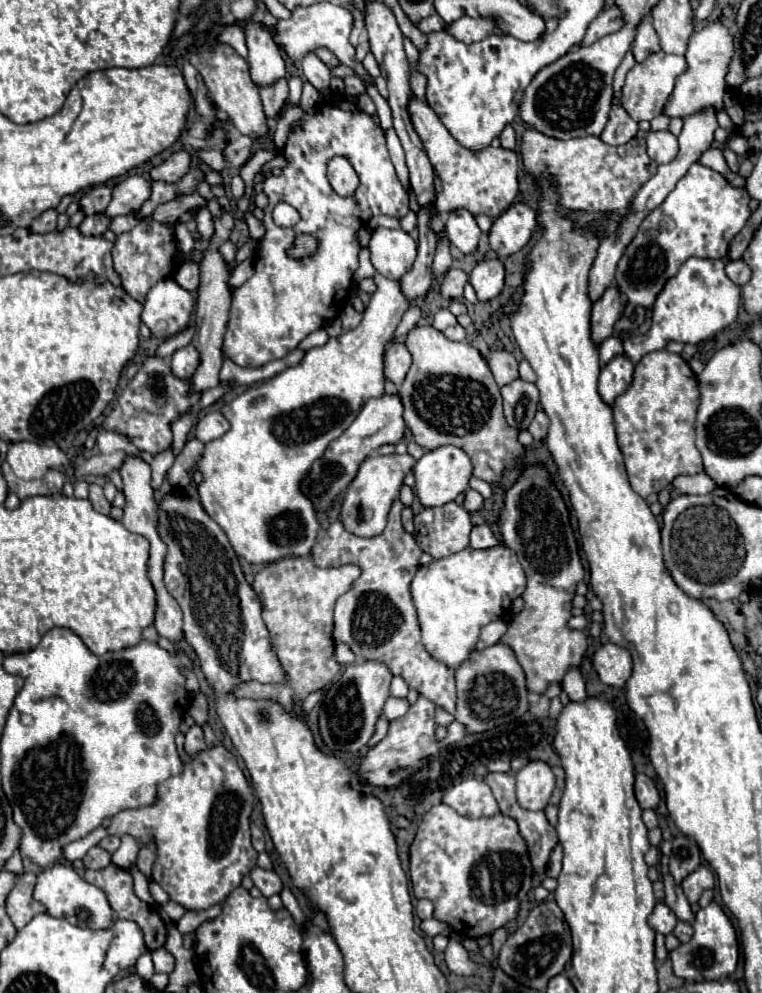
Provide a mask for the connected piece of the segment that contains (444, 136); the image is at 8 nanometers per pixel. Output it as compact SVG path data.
M411 93L407 109L411 115L411 123L417 131L417 135L421 137L427 157L435 169L435 177L437 177L435 205L441 215L447 215L449 211L463 207L463 209L471 211L473 215L485 213L491 219L495 219L505 209L509 209L509 205L517 197L517 183L519 183L519 163L517 163L517 155L513 151L501 149L501 147L495 149L491 145L485 149L479 149L479 151L465 149L445 129L445 125L437 117L437 113L433 113L433 109L425 101L415 97L413 93Z

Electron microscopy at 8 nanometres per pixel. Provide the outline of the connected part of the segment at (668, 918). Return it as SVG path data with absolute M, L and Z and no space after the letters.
M657 903L655 911L653 911L651 917L649 917L649 925L651 925L657 933L669 935L669 933L673 933L673 929L675 929L675 925L677 925L677 917L671 913L671 909L669 909L665 903Z

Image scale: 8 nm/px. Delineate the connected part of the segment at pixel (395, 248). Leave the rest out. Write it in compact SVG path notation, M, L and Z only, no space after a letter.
M379 227L373 231L369 251L377 273L397 281L413 267L417 257L417 243L403 229Z

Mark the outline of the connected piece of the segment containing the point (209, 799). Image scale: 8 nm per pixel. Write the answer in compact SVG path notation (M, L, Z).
M213 745L197 753L183 765L183 771L157 785L157 799L151 805L125 809L113 817L109 835L131 835L139 847L153 843L157 857L153 863L153 881L157 881L171 901L187 909L209 909L225 901L225 897L241 885L241 879L257 865L257 851L251 845L251 813L253 791L237 765L237 759L223 745Z

